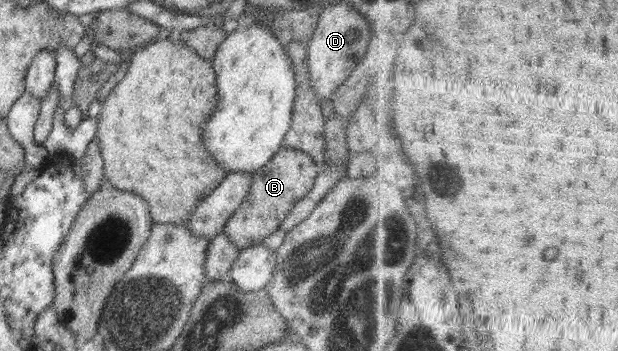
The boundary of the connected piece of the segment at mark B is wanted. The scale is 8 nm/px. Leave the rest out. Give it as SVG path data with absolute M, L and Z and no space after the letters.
M282 146L264 167L252 174L245 201L225 224L225 238L240 249L261 245L263 240L279 230L287 214L311 191L320 169L306 152Z

